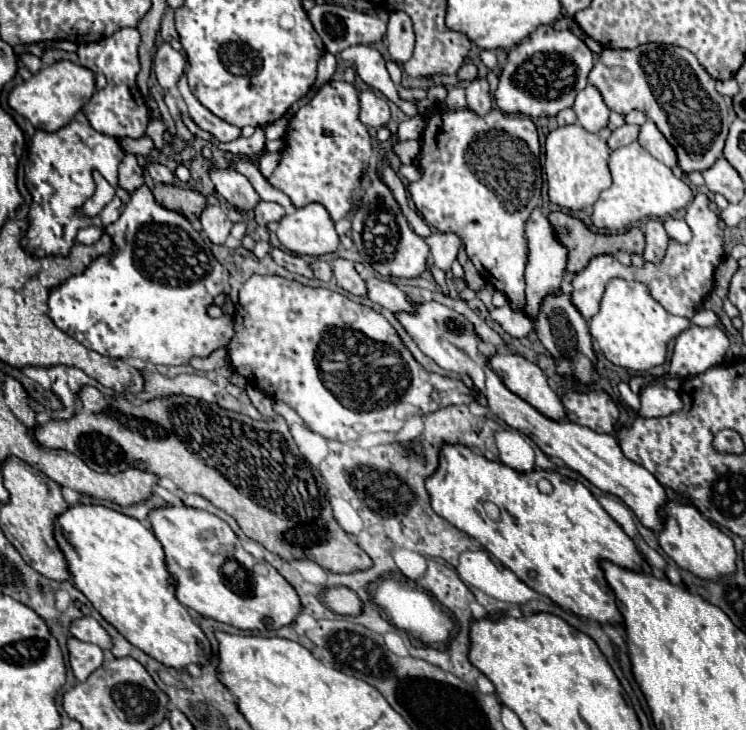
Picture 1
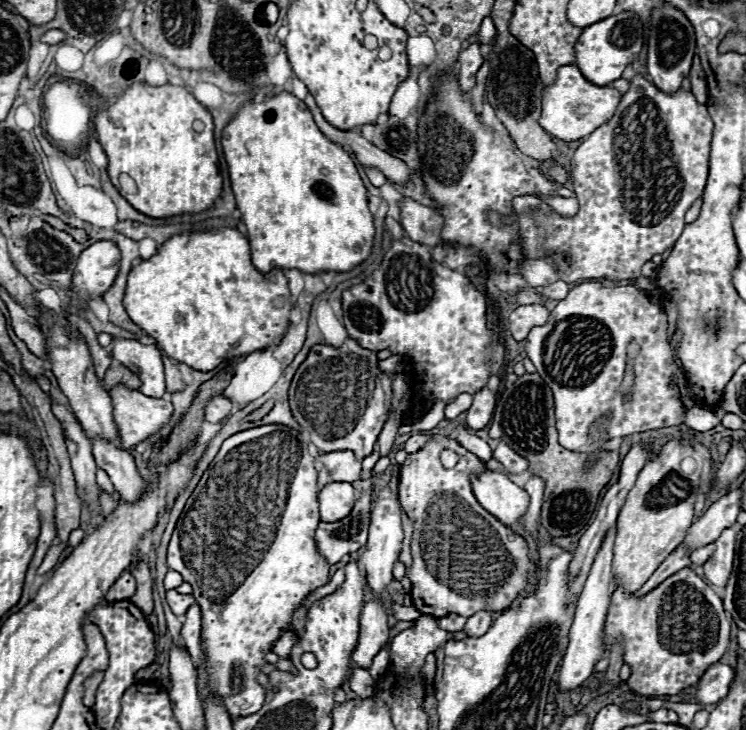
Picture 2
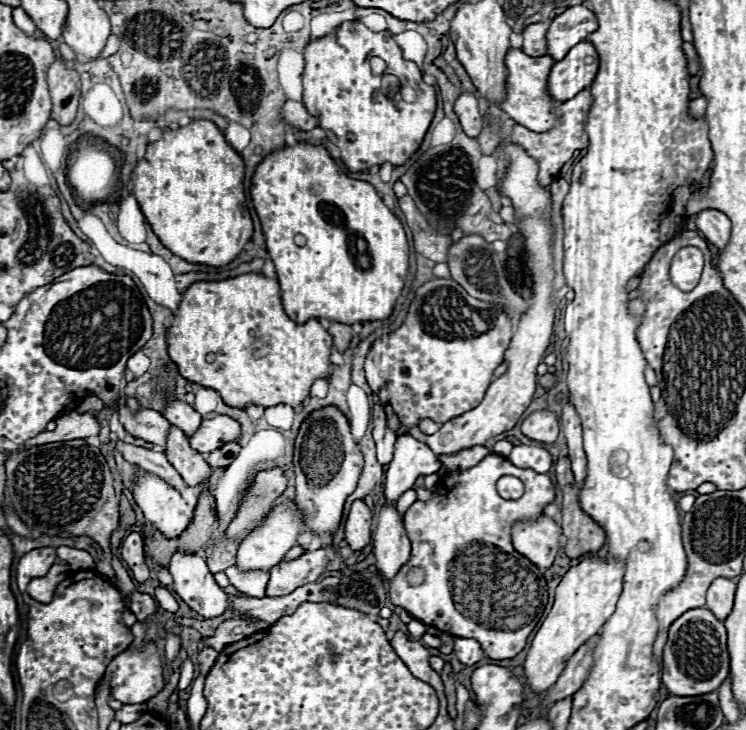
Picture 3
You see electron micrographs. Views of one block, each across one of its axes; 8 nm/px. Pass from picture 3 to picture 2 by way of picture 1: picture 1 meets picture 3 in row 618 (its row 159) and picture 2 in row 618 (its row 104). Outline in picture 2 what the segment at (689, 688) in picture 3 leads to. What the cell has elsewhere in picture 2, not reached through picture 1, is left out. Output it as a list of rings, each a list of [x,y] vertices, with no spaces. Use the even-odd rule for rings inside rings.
[[[684,568],[676,572],[672,578],[664,580],[656,590],[652,590],[644,598],[636,598],[634,594],[626,596],[622,590],[616,590],[612,594],[606,618],[606,650],[620,636],[624,636],[624,662],[632,668],[632,676],[626,682],[630,690],[648,698],[674,696],[680,694],[684,688],[694,686],[702,678],[704,670],[724,656],[730,644],[730,622],[724,614],[720,596],[690,568]]]

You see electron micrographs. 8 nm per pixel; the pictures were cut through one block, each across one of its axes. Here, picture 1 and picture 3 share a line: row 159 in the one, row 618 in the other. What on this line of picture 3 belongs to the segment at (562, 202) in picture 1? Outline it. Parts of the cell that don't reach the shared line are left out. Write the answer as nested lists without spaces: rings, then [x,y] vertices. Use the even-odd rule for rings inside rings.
[[[612,556],[586,558],[564,574],[562,582],[556,588],[552,610],[538,628],[524,662],[524,676],[534,692],[548,690],[562,674],[568,658],[588,638],[598,634],[604,622],[614,614],[616,602],[622,592],[622,576],[624,576],[624,562]]]

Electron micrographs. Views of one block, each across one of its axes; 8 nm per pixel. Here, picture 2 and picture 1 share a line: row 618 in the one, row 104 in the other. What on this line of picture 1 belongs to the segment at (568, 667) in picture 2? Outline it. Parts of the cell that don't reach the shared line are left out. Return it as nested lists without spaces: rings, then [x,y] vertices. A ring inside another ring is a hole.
[[[592,84],[578,92],[572,110],[578,116],[578,124],[588,132],[600,132],[602,128],[608,126],[610,108],[604,104],[600,92],[592,88]]]

